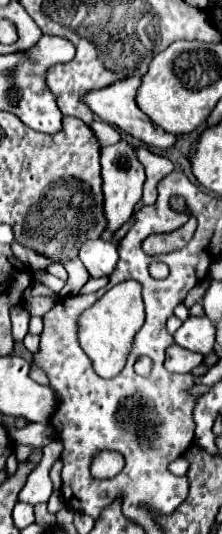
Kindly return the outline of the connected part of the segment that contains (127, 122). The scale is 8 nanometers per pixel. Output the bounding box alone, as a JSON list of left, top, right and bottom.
[84,77,178,149]

